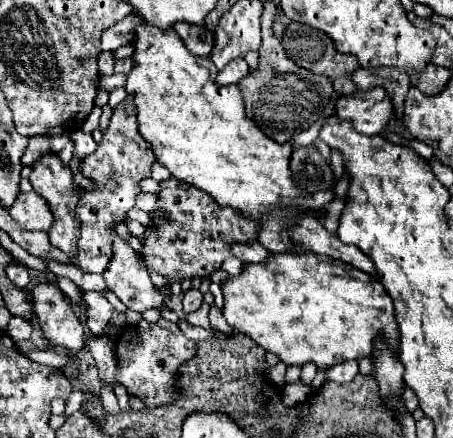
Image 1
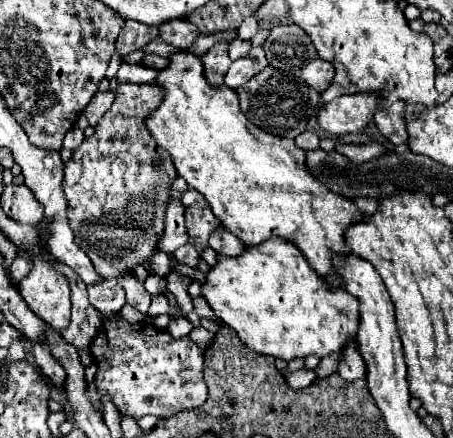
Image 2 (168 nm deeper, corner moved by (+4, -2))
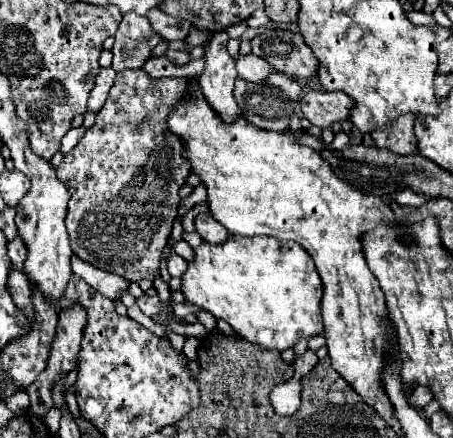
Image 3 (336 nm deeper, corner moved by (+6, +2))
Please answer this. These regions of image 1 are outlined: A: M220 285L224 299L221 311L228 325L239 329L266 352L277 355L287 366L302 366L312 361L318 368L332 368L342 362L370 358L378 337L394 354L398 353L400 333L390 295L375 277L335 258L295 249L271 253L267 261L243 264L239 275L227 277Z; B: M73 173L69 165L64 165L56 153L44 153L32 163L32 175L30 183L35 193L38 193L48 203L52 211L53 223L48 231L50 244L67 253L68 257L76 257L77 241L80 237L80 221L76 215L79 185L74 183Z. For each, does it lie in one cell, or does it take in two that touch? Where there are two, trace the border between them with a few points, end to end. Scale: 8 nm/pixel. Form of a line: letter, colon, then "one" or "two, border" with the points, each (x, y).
A: one
B: one

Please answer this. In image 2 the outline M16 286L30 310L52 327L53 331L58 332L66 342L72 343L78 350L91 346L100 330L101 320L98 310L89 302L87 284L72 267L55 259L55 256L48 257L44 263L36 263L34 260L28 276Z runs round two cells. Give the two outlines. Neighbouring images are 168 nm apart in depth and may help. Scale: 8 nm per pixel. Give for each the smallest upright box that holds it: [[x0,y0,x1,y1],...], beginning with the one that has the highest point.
[[47,256,101,350],[16,260,71,333]]

